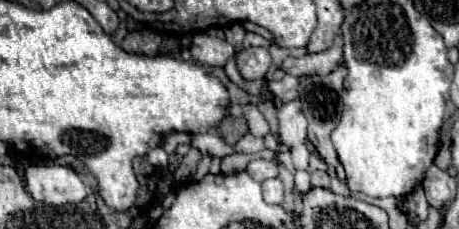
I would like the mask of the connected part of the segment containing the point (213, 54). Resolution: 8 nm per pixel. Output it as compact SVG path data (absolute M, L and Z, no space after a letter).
M204 32L194 34L194 42L190 46L190 52L196 62L208 64L212 68L214 66L222 68L222 66L226 66L226 62L230 58L236 56L236 50L232 44L228 44L226 40L220 40L220 38L210 38Z

